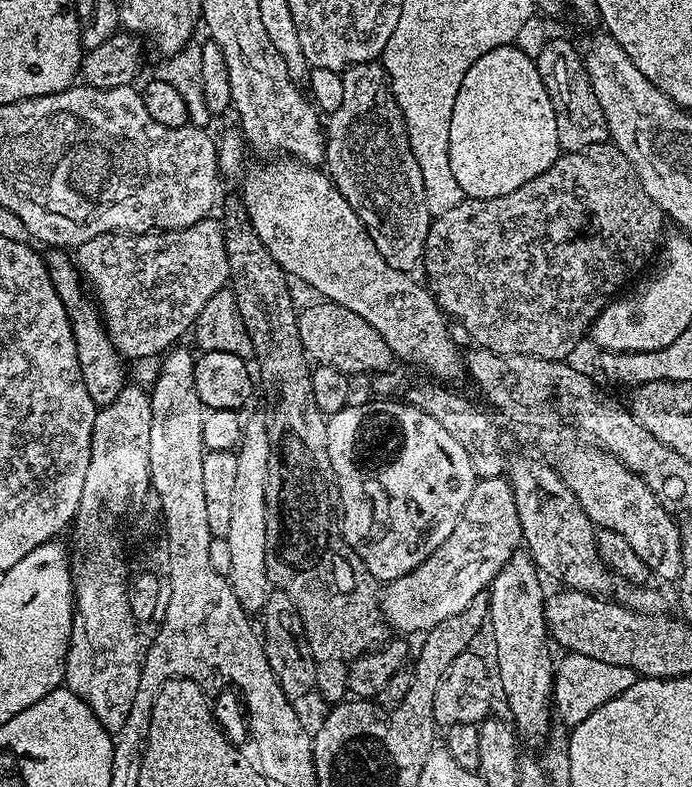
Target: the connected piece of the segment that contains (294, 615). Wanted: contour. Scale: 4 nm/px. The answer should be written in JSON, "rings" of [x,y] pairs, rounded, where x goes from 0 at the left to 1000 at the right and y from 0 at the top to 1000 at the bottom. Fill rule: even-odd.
{"rings":[[[393,750],[382,766],[380,783],[379,812],[384,841],[390,841],[390,851],[396,851],[396,861],[402,861],[402,872],[408,872],[418,889],[434,892],[445,878],[449,881],[457,873],[457,842],[454,831],[448,831],[448,816],[439,804],[431,770],[425,770],[419,755]]]}

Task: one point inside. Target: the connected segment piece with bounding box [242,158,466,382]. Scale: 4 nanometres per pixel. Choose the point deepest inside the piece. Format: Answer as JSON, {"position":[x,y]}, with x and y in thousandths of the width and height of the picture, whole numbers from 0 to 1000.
{"position":[436,278]}

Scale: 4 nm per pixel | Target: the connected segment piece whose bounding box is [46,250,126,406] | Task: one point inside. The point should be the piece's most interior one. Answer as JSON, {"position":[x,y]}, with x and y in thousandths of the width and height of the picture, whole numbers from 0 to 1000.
{"position":[143,457]}

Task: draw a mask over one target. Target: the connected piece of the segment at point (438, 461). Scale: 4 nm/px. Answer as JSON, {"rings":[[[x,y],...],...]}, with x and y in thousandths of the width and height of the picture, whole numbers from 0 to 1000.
{"rings":[[[543,506],[539,513],[509,511],[503,517],[488,521],[488,526],[473,530],[477,587],[480,588],[483,615],[488,621],[491,677],[497,680],[497,687],[509,695],[512,704],[517,704],[517,709],[523,709],[529,724],[535,724],[535,729],[540,729],[545,738],[549,740],[581,734],[581,729],[587,729],[610,714],[616,714],[616,709],[621,709],[621,704],[627,704],[627,699],[633,699],[633,694],[639,694],[639,689],[645,689],[645,684],[650,684],[656,668],[662,668],[662,658],[668,658],[673,638],[679,638],[679,628],[691,609],[673,572],[668,572],[668,567],[662,567],[660,559],[633,536],[627,536],[627,531],[621,531],[621,526],[610,526],[610,521],[604,521],[597,513],[588,511],[571,513],[569,510],[571,507],[566,506]]]}

